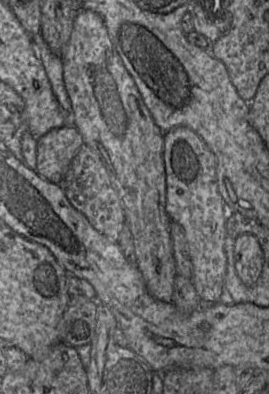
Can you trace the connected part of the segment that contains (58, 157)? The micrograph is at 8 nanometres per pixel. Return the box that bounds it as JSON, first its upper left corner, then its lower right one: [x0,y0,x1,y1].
[36,124,84,185]

